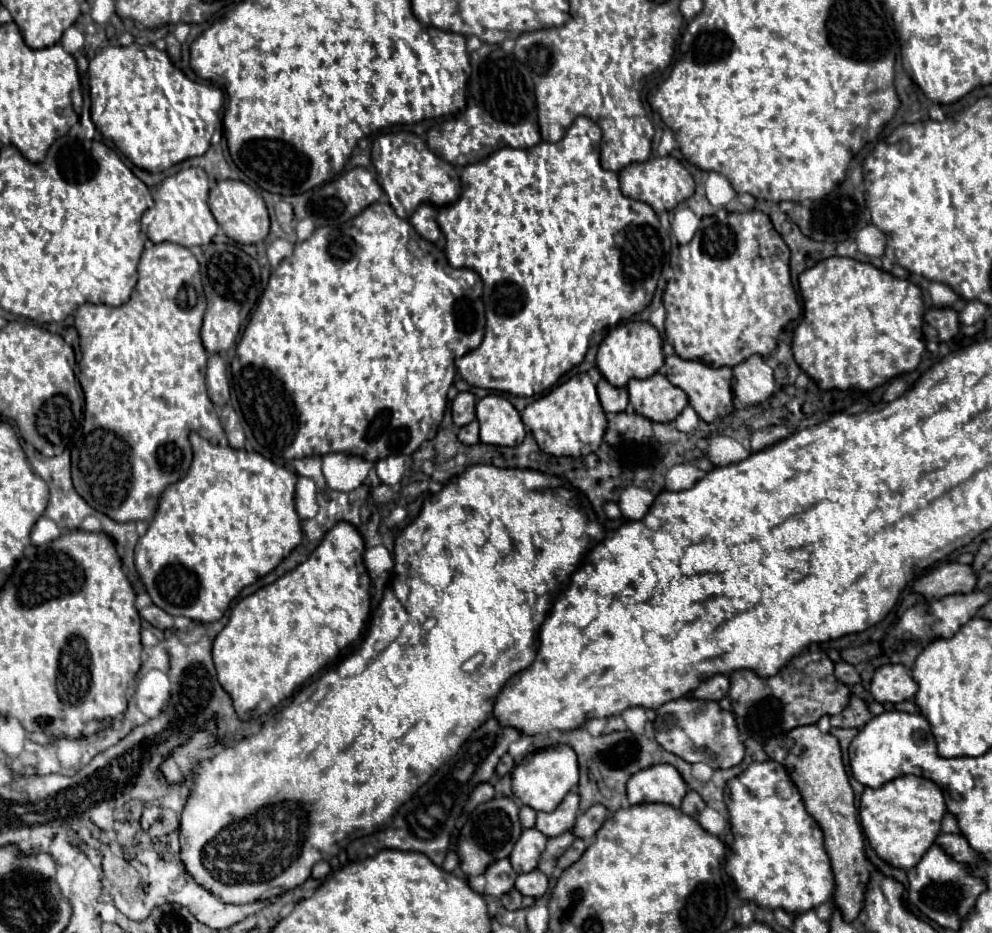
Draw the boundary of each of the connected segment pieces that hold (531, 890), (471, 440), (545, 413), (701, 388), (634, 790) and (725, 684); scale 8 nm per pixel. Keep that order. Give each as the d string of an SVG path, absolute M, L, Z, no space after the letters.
M539 870L519 874L517 880L515 880L514 888L517 888L523 896L541 898L547 892L547 876Z
M477 420L469 422L467 426L463 426L463 428L459 430L459 440L461 440L463 444L469 444L469 446L479 442L479 424L477 424Z
M587 372L571 376L567 382L553 388L545 398L537 398L535 402L527 404L521 412L521 418L525 426L529 426L529 430L533 432L539 448L553 456L579 458L595 452L607 428L605 410L599 402L597 388Z
M677 354L665 358L665 372L671 384L679 386L689 396L689 406L705 422L713 422L717 416L727 416L733 412L733 394L731 394L731 368L711 368L697 360L683 360Z
M655 764L643 768L627 780L629 804L661 802L679 808L685 794L687 784L671 764Z
M715 674L707 678L707 682L701 682L701 686L691 694L695 698L707 698L707 700L721 700L729 692L729 676Z

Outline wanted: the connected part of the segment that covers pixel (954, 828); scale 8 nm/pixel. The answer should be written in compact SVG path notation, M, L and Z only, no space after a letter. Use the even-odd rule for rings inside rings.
M947 814L947 816L943 818L941 832L945 832L945 834L961 834L961 830L959 830L959 820L957 820L955 814Z

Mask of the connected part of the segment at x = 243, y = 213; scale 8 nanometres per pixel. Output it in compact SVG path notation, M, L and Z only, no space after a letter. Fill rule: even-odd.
M219 180L209 192L209 208L223 232L239 244L257 244L269 234L269 212L263 198L241 180Z

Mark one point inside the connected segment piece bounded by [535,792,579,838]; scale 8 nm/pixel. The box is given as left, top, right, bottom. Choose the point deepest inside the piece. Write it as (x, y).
(554, 823)

